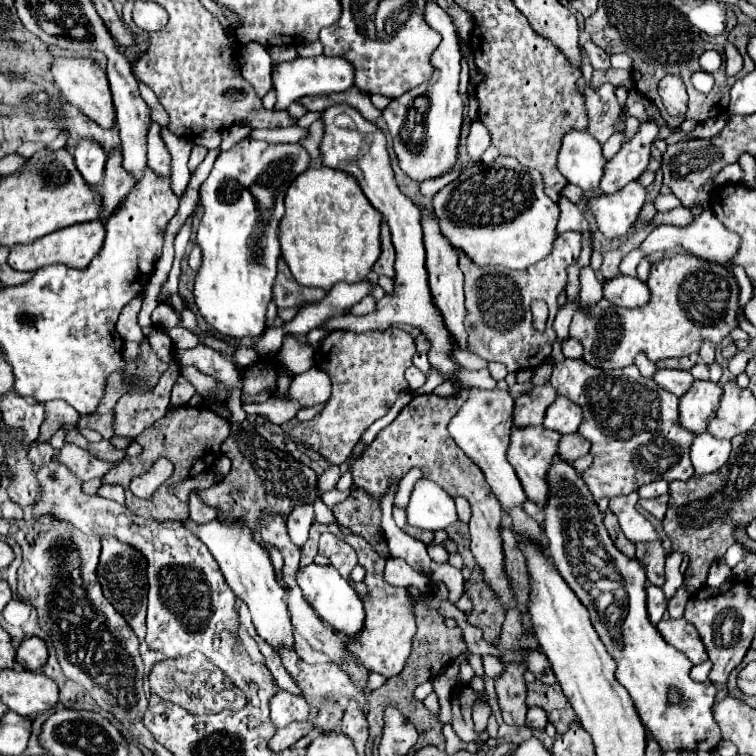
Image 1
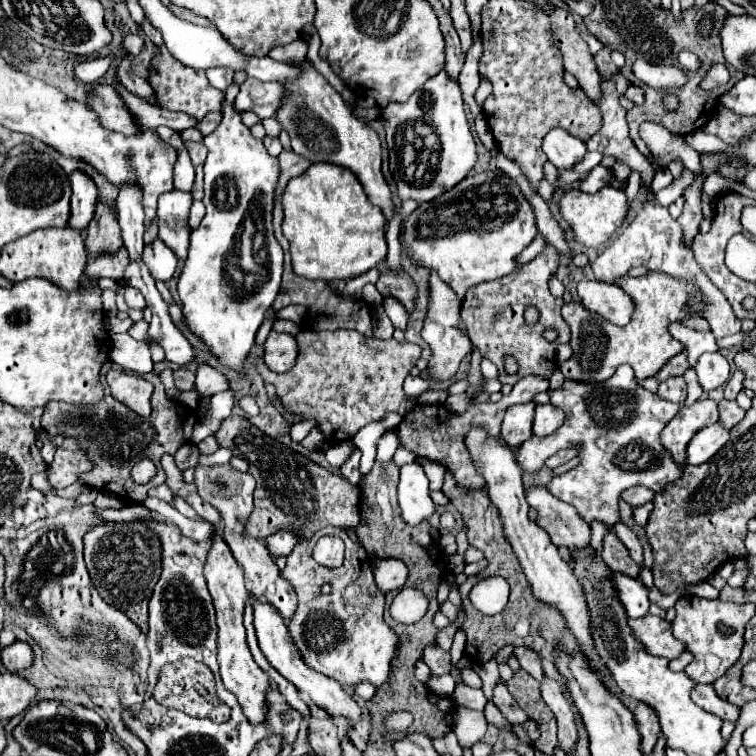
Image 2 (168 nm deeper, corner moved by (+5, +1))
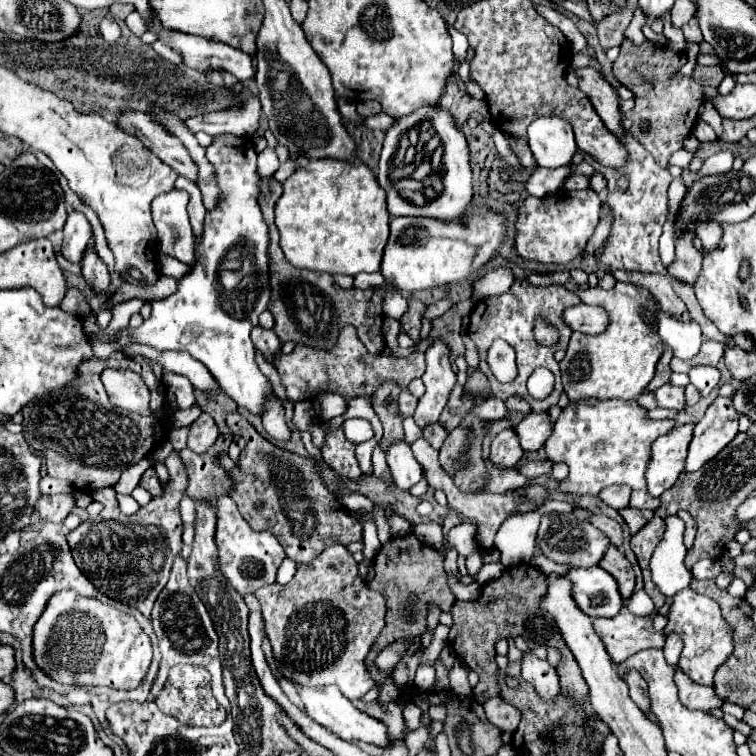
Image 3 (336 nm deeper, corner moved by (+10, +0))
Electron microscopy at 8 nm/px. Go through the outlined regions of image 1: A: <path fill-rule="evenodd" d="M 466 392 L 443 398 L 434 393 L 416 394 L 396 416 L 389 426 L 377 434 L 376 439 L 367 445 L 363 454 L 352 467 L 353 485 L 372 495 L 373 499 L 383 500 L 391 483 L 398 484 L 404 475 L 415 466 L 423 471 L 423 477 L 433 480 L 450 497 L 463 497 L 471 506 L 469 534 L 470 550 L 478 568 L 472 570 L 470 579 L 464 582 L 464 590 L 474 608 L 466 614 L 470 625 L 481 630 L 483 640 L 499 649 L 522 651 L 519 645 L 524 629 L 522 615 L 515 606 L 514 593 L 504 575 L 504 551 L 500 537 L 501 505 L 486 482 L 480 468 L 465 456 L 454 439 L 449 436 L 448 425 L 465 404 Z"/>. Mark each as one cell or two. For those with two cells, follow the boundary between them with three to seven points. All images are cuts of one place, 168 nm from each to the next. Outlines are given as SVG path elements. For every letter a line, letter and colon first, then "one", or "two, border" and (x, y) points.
A: two, border (478, 568), (482, 570), (485, 581), (500, 598), (505, 609), (502, 629), (497, 644)

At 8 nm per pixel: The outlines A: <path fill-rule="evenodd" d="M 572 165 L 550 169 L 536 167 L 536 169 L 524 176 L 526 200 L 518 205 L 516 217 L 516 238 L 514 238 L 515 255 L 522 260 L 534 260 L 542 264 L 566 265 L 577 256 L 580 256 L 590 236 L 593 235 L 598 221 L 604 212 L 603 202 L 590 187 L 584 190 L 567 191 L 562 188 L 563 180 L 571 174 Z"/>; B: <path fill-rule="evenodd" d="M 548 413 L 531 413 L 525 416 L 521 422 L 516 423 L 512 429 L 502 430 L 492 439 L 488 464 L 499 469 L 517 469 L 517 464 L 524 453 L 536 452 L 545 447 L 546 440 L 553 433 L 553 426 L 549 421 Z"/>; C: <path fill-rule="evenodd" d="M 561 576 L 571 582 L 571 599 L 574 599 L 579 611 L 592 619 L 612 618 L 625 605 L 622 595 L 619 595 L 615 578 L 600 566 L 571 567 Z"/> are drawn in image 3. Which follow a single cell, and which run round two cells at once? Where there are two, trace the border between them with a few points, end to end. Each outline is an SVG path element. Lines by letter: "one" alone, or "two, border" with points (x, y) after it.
A: two, border (561, 188), (552, 194), (542, 197), (529, 197)
B: two, border (512, 428), (519, 446), (525, 452)
C: one

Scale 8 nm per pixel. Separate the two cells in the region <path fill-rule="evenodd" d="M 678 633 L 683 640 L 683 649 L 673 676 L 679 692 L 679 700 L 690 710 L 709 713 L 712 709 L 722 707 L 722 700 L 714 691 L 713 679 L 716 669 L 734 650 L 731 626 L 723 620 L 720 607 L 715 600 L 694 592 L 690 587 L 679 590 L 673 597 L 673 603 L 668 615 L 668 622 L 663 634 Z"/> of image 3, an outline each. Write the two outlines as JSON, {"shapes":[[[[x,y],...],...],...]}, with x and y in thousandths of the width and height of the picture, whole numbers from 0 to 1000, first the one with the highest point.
{"shapes":[[[[913,776],[898,780],[890,790],[882,828],[877,833],[880,841],[890,837],[901,839],[903,847],[903,858],[896,881],[918,902],[943,907],[947,885],[960,876],[962,868],[971,860],[967,828],[956,820],[950,798],[918,783]]],[[[896,880],[890,897],[898,915],[898,926],[913,939],[938,943],[944,937],[954,937],[955,930],[959,929],[944,914],[943,907],[933,907],[918,902]]]]}

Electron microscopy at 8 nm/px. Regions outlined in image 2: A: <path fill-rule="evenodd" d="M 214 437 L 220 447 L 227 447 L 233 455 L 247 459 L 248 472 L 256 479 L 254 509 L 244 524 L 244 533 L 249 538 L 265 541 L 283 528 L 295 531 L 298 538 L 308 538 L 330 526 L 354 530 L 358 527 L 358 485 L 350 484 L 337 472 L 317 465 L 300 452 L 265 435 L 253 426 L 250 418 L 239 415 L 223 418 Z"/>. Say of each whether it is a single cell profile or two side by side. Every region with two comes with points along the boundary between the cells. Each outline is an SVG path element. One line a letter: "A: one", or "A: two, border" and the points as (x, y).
A: one

